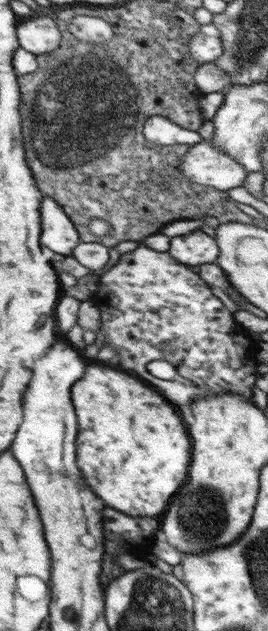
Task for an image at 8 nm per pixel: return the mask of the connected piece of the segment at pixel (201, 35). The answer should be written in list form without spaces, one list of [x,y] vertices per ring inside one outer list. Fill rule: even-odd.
[[[210,23],[200,26],[200,31],[193,35],[187,45],[189,57],[196,63],[212,62],[222,54],[223,45],[218,29]]]

